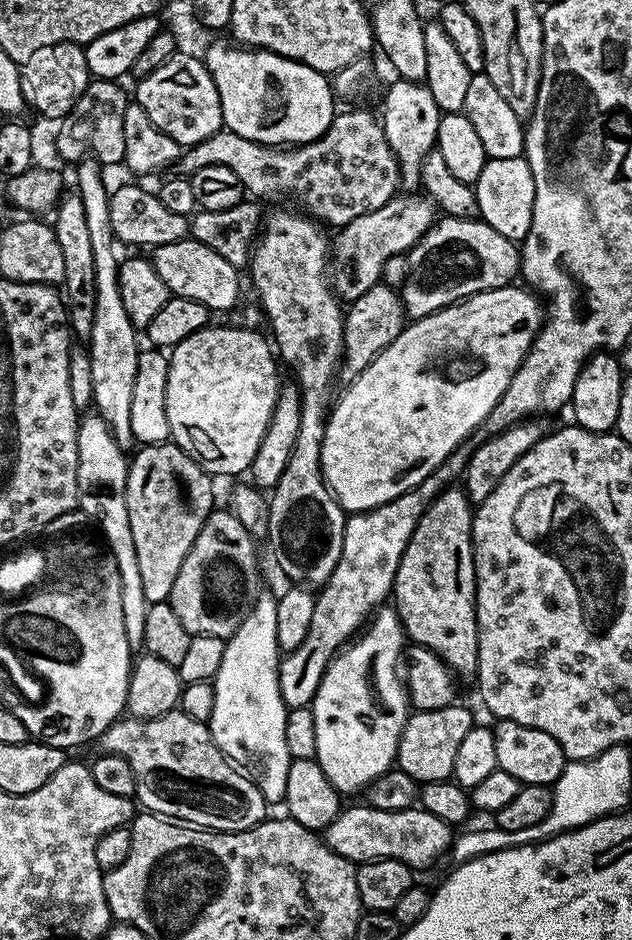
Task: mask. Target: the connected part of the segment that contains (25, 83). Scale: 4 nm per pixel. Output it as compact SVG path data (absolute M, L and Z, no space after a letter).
M70 42L42 46L42 50L37 50L31 58L26 58L24 64L19 65L19 70L25 105L49 116L50 119L56 120L55 122L63 121L67 117L90 82L83 47Z

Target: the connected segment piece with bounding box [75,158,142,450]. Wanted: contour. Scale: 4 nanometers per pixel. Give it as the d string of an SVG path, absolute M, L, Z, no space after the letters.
M85 158L79 161L77 168L80 169L76 172L75 191L86 206L86 226L90 229L90 246L94 246L94 326L92 335L86 342L90 358L90 378L94 378L92 402L95 411L110 426L120 447L128 450L134 444L130 430L130 401L134 395L134 374L138 374L138 358L142 345L136 341L138 330L130 322L130 314L126 314L122 290L119 289L118 270L121 257L116 256L118 241L112 235L110 226L110 188L104 185L104 180L100 177L101 165L95 160Z

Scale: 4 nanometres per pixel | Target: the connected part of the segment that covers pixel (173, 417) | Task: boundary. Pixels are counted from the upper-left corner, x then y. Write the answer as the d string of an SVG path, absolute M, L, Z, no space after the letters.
M209 326L190 334L168 356L166 378L166 422L170 422L170 440L191 460L213 477L247 473L258 454L258 446L268 429L274 406L280 397L282 379L276 373L277 357L267 339L248 328Z

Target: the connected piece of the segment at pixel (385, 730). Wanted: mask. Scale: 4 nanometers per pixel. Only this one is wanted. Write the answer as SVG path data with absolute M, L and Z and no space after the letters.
M381 607L354 642L337 652L312 699L315 760L341 794L363 793L396 764L398 742L410 715L408 690L402 679L405 651L404 628L395 607Z

